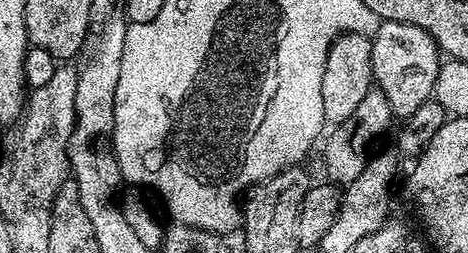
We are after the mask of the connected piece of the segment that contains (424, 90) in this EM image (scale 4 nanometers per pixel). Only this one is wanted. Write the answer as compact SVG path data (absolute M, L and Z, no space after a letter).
M382 22L378 31L372 35L372 72L377 89L382 91L388 100L395 119L401 120L412 116L420 104L431 101L434 97L434 85L442 67L443 59L437 42L424 28L416 28L416 24L400 24L399 22Z

